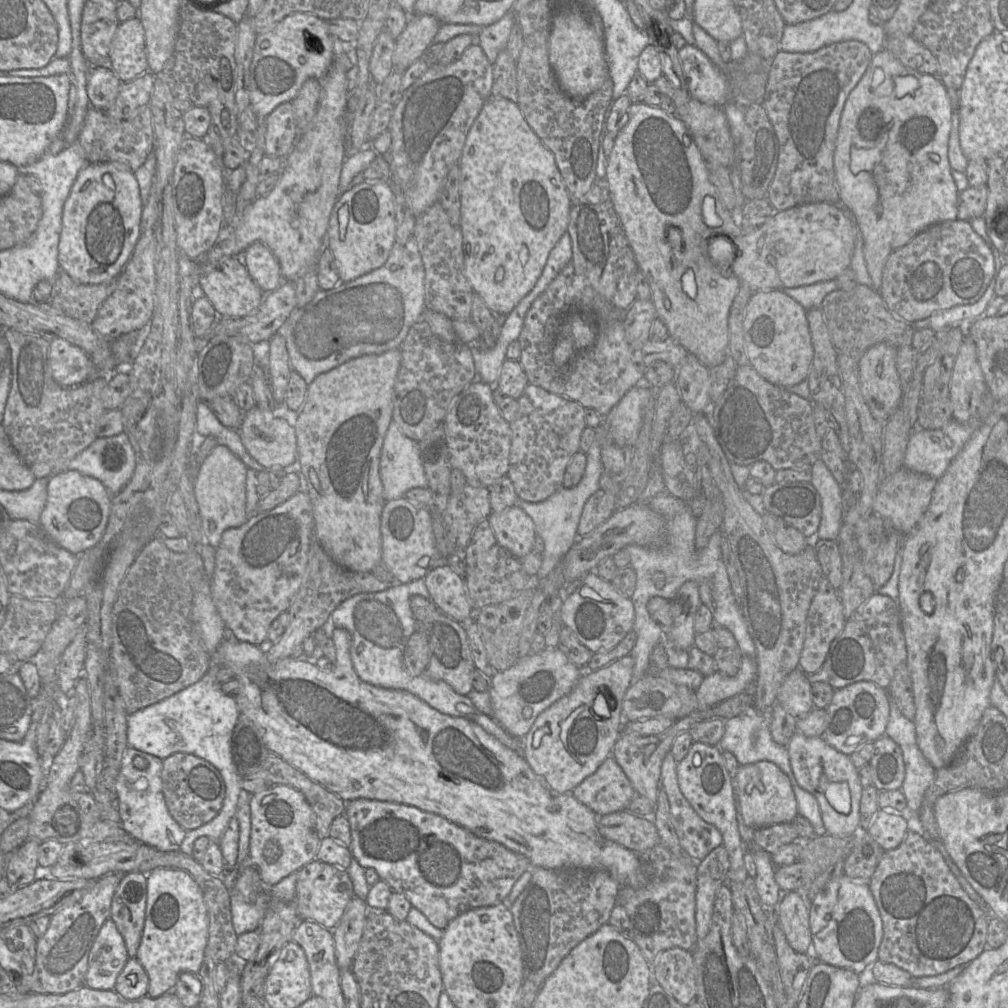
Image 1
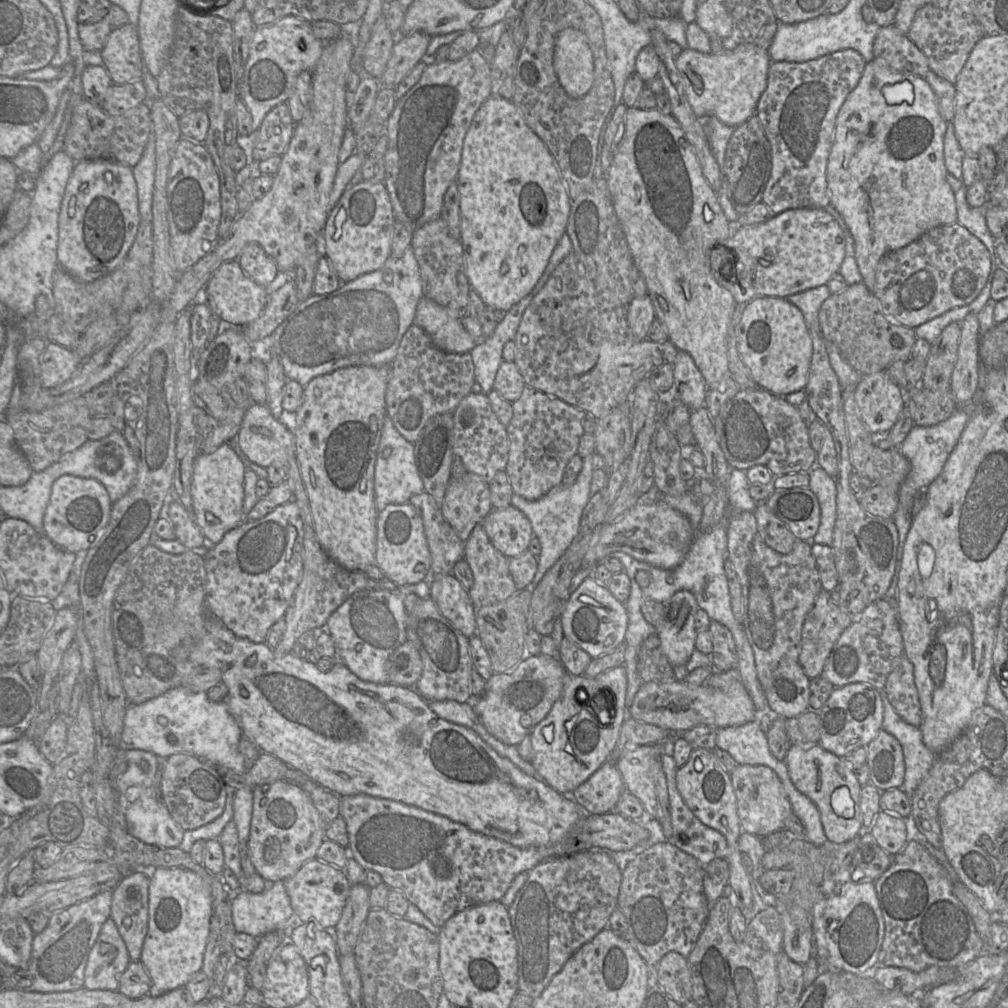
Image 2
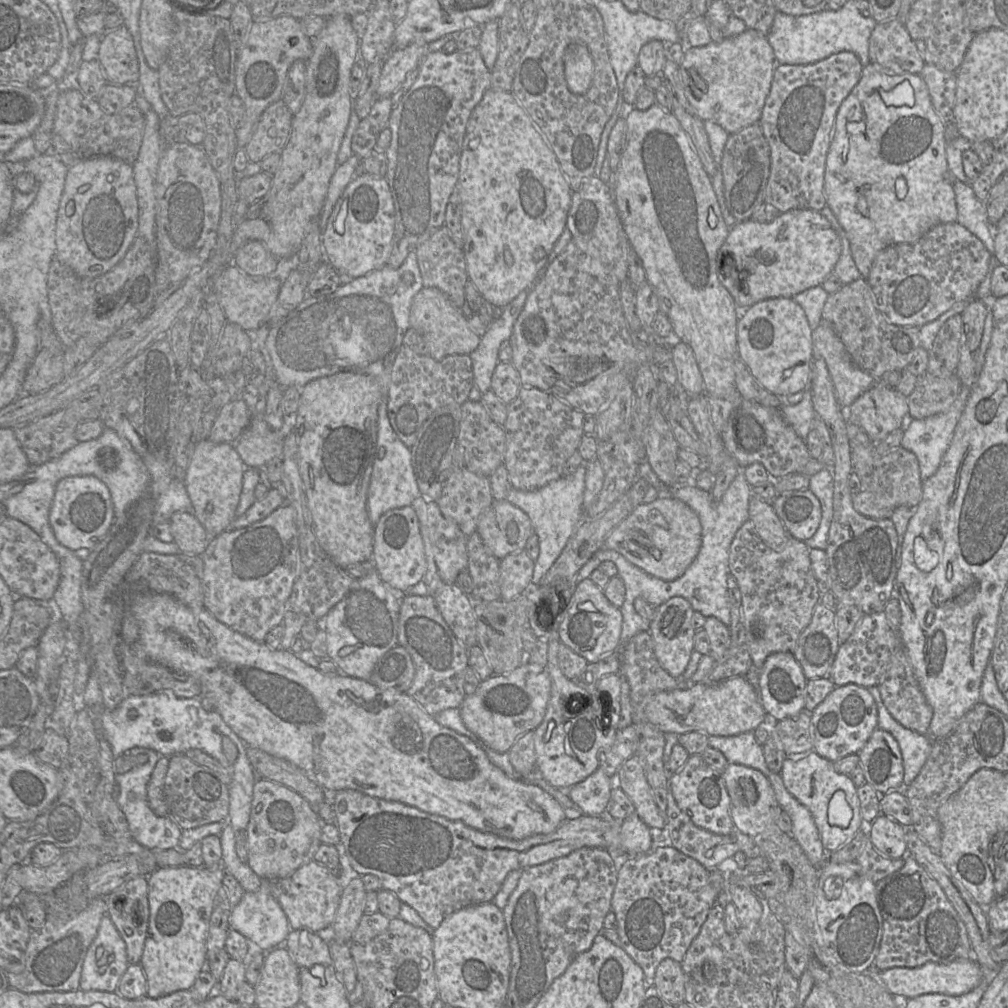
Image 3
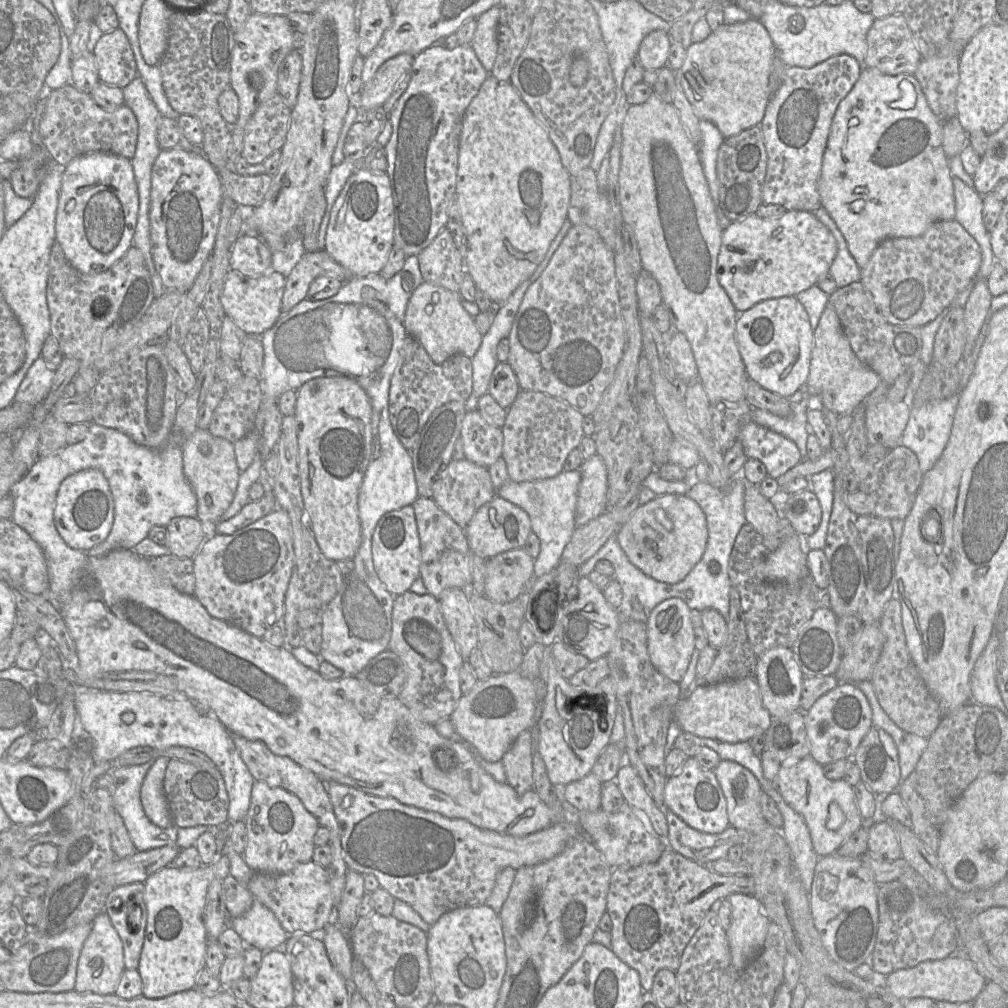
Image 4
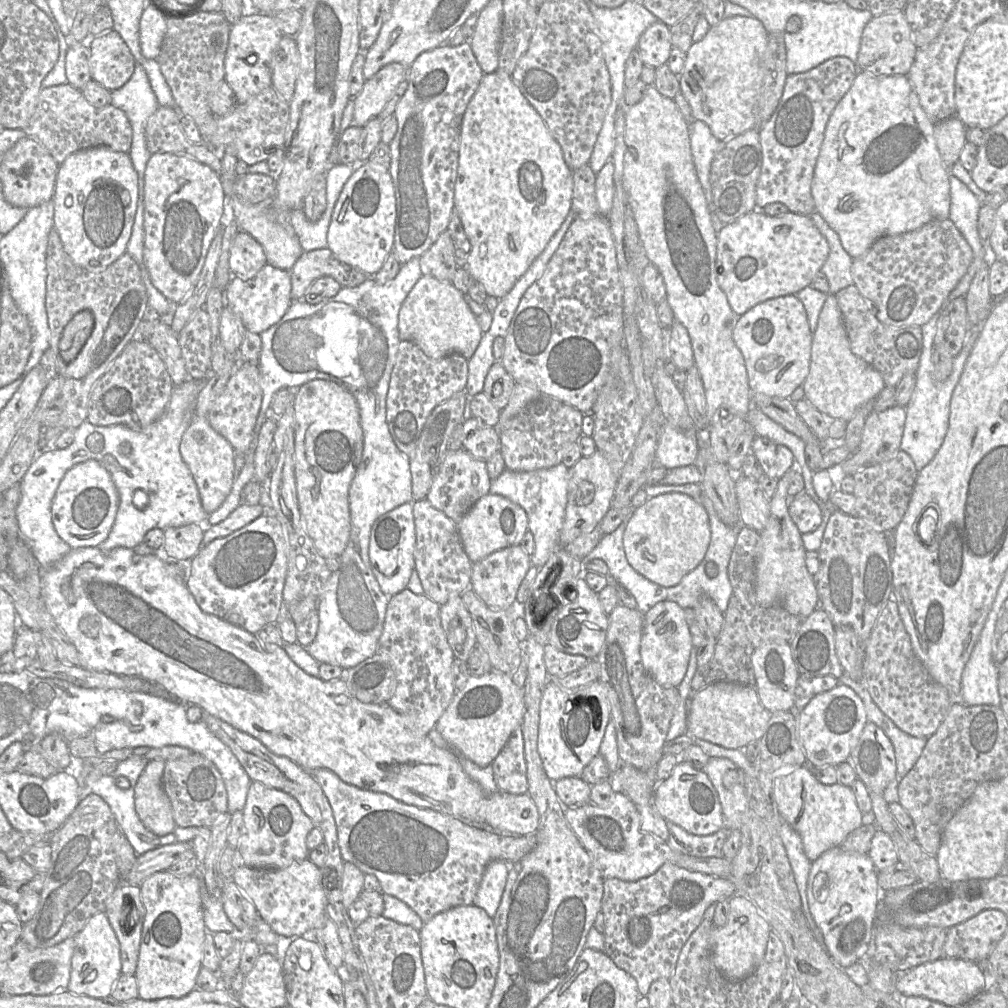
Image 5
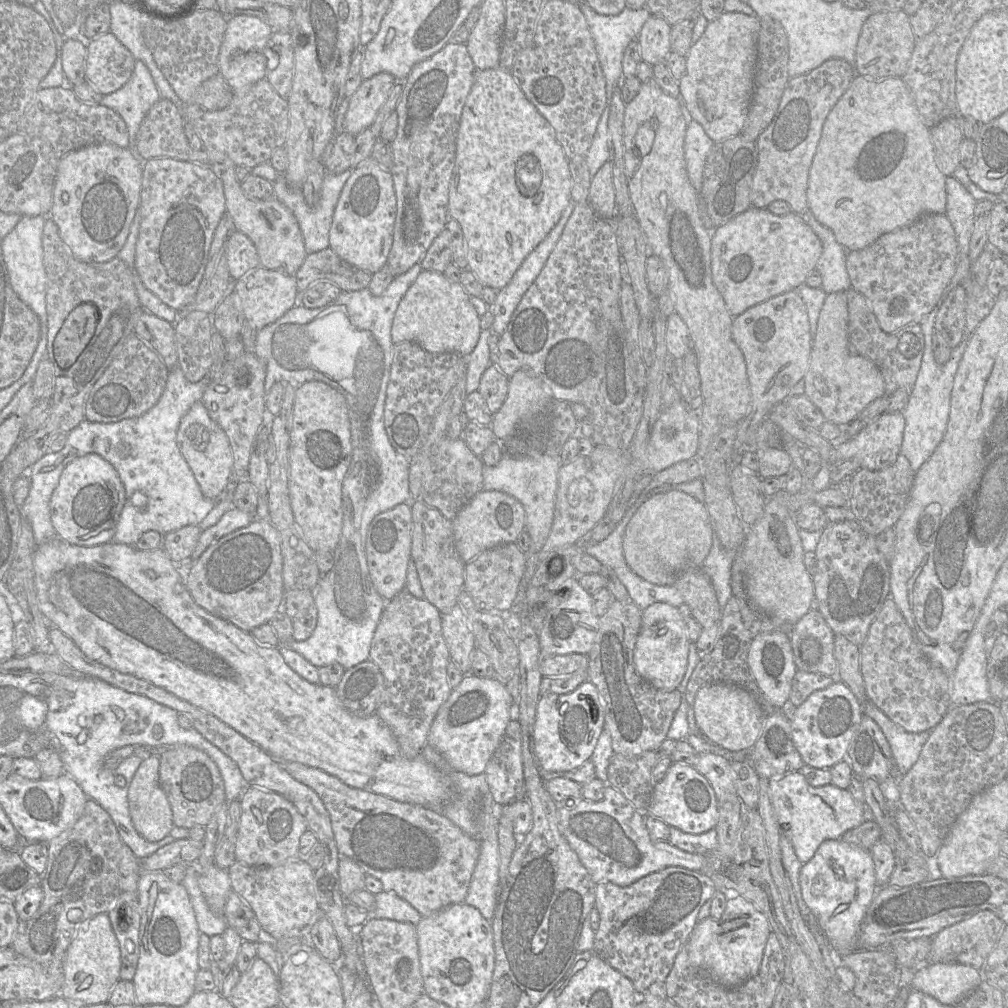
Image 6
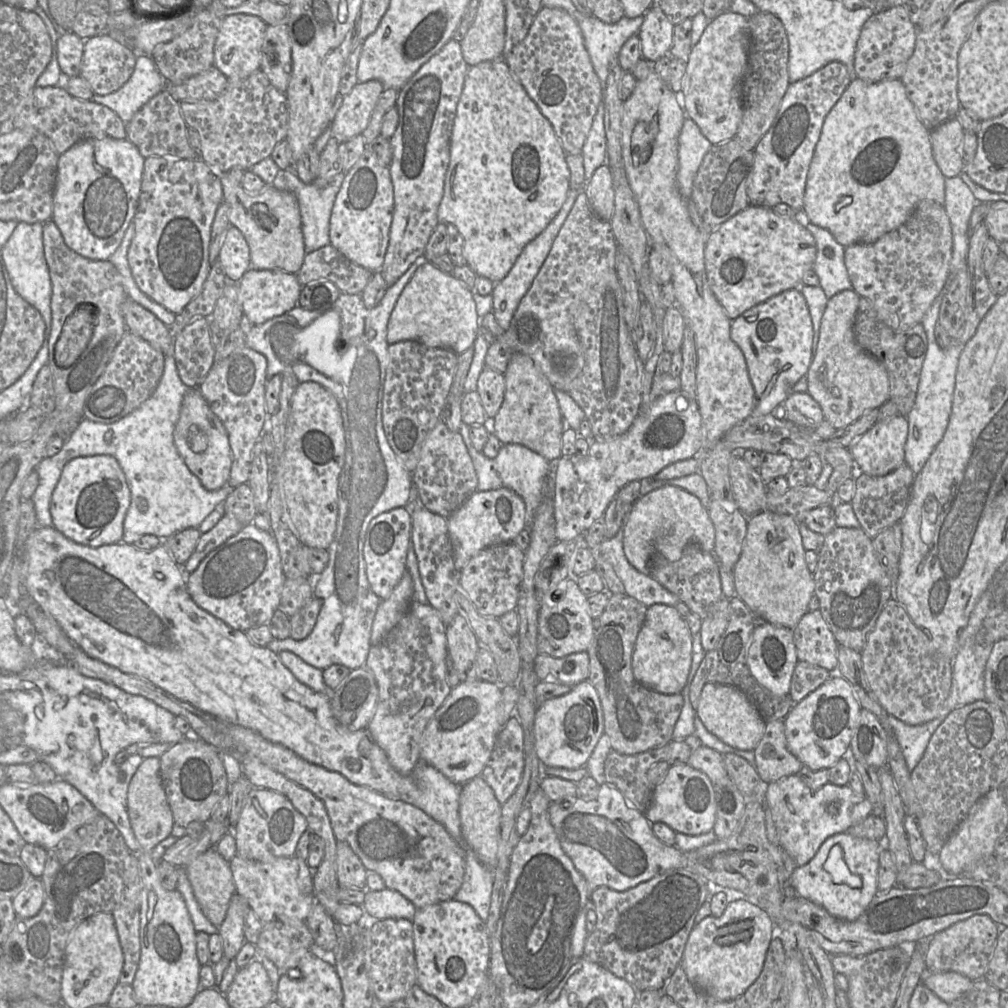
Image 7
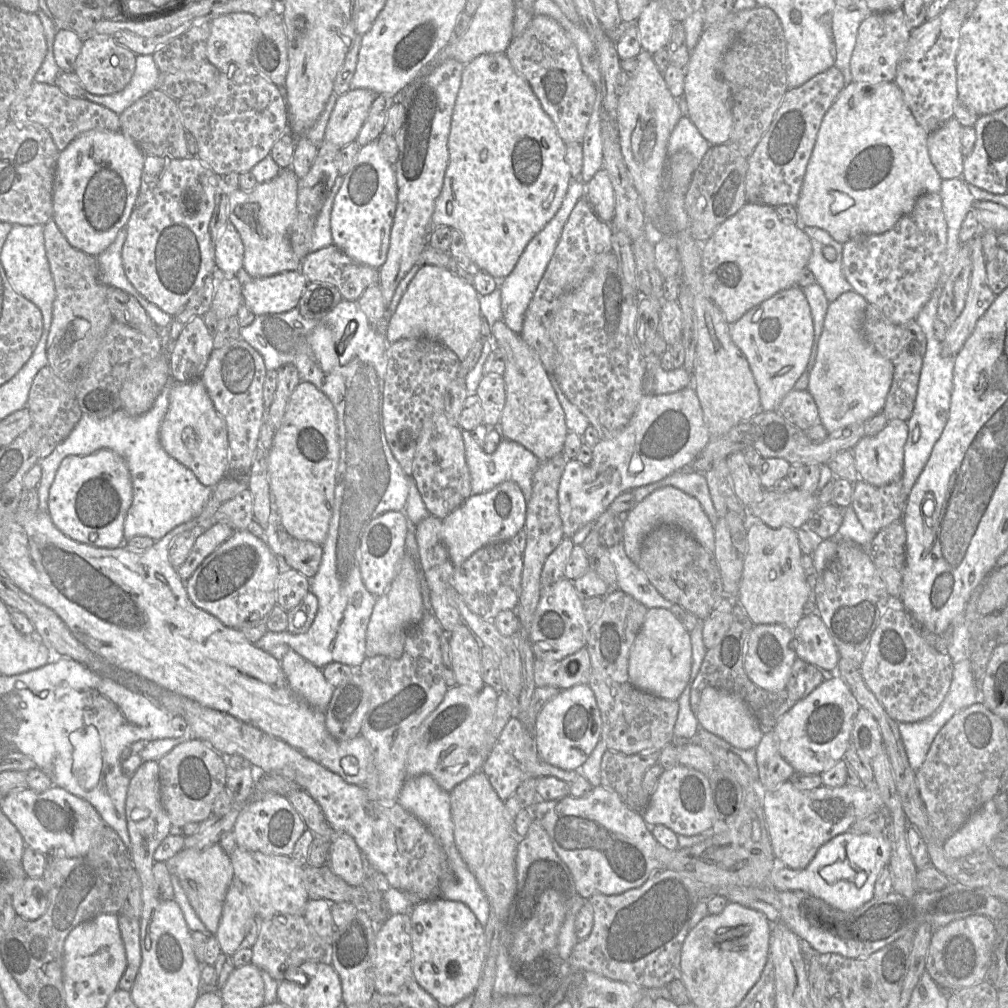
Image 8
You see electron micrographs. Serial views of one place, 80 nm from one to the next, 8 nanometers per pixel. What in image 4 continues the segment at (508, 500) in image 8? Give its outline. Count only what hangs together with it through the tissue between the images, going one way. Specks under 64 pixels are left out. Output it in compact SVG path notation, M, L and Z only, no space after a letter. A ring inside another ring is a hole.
M495 495L477 510L464 532L471 552L489 559L511 549L523 548L532 528L530 518L522 508Z

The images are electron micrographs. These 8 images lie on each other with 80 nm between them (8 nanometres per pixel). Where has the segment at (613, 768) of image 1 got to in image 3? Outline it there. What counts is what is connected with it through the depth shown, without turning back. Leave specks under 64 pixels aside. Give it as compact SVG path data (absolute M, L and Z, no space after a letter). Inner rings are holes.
M598 768L585 780L566 790L583 815L601 816L606 812L613 787L612 777Z

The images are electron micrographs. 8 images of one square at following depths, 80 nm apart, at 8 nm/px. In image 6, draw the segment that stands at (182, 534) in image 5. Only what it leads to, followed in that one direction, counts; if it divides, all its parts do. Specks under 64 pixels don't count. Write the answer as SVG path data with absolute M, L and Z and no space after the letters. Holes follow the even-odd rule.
M189 525L169 532L163 537L162 547L174 563L191 559L201 532L198 525Z

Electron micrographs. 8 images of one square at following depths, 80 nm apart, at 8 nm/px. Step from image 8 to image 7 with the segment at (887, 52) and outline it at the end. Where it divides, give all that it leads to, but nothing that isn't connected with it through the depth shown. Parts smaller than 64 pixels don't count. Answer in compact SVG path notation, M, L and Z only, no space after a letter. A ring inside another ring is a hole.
M904 5L877 10L864 23L856 44L854 68L857 77L868 82L901 79L913 54L916 34L917 27L910 21Z

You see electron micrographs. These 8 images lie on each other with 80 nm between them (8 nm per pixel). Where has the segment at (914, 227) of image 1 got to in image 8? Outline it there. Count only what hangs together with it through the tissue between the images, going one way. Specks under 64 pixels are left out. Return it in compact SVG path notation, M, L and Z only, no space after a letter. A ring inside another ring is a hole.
M855 81L849 83L842 89L822 119L814 148L807 163L799 199L795 205L799 224L821 228L841 244L859 235L882 234L892 229L903 216L912 211L919 196L925 193L939 194L940 192L942 179L929 157L927 148L928 135L929 134L916 122L904 101L901 90L894 81L879 84Z

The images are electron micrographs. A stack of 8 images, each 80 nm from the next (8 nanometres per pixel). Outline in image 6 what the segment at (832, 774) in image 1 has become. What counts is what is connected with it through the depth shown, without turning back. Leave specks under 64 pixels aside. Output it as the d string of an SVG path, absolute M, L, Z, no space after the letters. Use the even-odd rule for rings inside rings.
M798 771L770 779L769 791L780 835L790 840L802 864L812 859L823 841L841 839L847 831L864 822L865 805L856 801L848 789L833 784L814 787Z

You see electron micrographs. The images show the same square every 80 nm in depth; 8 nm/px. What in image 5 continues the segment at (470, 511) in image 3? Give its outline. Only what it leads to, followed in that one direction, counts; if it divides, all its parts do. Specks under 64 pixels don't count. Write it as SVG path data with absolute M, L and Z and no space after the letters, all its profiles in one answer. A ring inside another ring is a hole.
M465 449L448 450L425 499L457 525L477 500L490 493L490 485L486 461L474 458Z

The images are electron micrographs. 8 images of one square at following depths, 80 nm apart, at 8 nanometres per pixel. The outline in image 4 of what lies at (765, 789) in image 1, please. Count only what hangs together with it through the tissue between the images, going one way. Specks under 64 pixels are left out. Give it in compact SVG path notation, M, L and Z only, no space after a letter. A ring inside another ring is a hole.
M721 760L713 772L726 799L730 826L751 833L768 824L760 806L763 790L750 770L737 762Z

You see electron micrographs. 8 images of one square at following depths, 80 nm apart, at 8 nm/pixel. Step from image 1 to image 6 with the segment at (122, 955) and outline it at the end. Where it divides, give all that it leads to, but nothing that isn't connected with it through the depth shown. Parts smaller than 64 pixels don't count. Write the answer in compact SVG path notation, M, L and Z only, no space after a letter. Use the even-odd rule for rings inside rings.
M100 913L83 924L75 934L64 958L62 997L86 1005L109 1001L113 987L120 980L120 945L107 913Z

